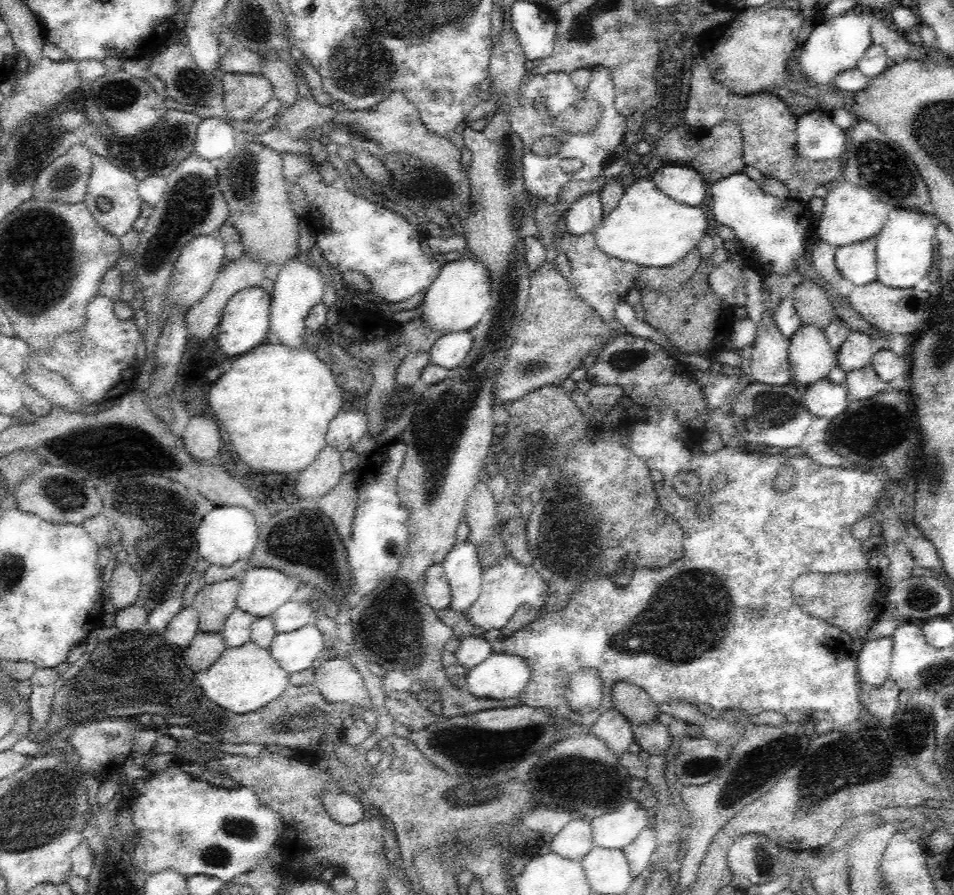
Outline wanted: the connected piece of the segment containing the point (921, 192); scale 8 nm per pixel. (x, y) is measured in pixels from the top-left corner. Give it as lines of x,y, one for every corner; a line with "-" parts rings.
860,119
852,132
847,132
846,138
846,166
844,166
844,180
856,186
868,188
876,199
884,201
890,207
916,208
926,212
930,208
930,193
928,185
920,176
916,165
910,156
894,140
889,139
874,123

